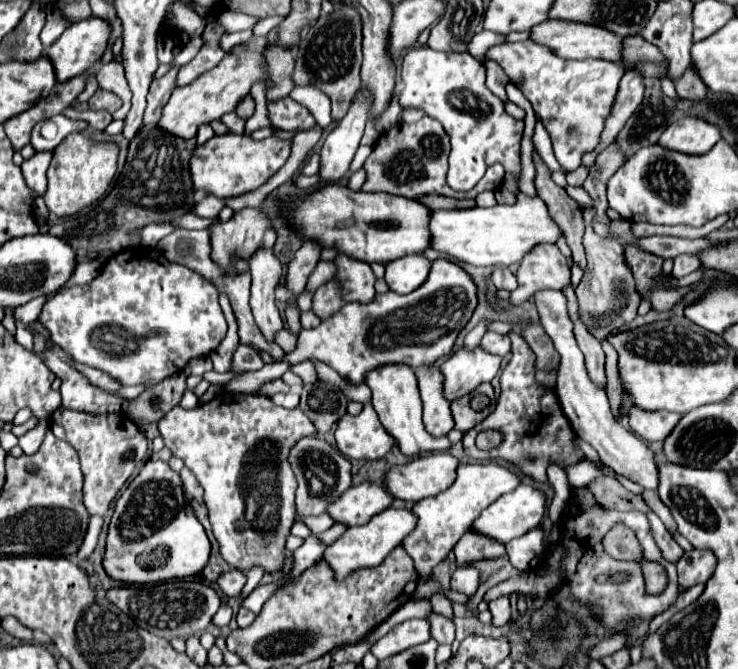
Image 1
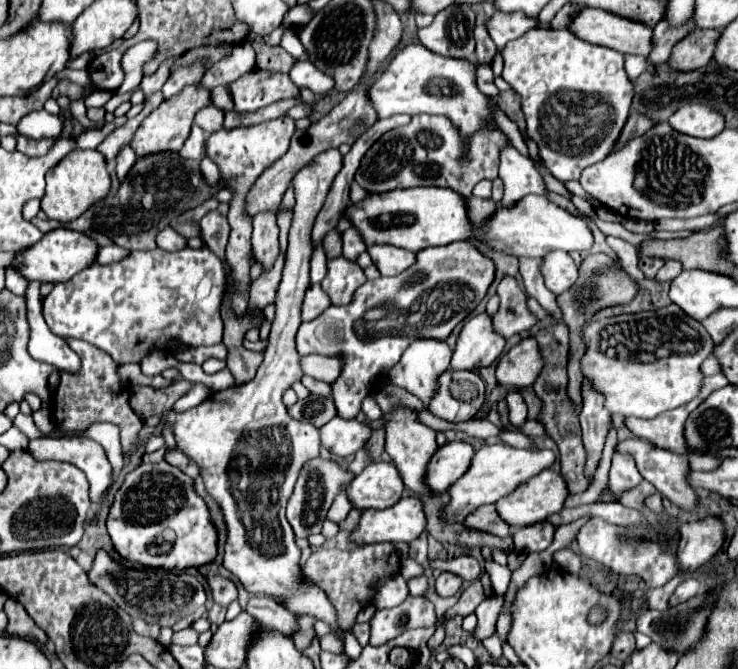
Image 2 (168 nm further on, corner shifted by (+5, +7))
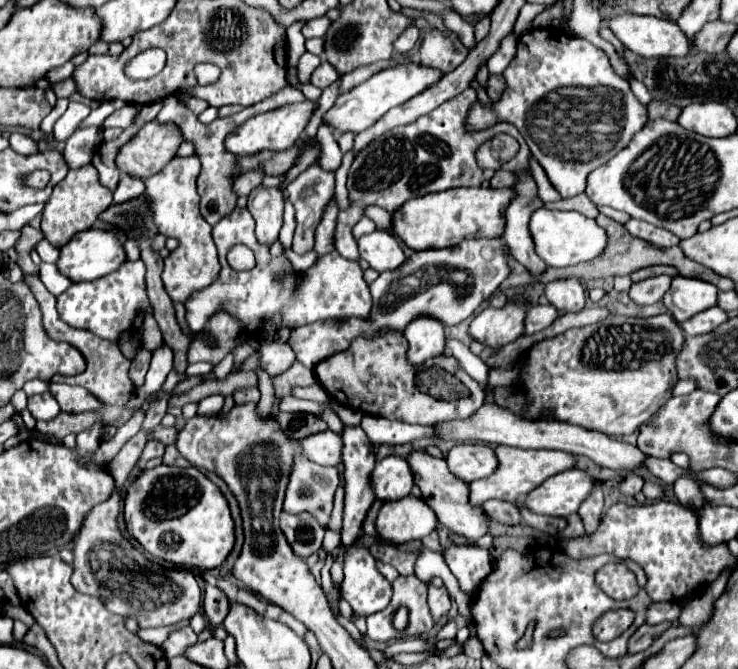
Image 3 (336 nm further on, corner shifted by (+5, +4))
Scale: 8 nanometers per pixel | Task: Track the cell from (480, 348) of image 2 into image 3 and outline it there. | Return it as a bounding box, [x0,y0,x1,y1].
[470,293,530,349]

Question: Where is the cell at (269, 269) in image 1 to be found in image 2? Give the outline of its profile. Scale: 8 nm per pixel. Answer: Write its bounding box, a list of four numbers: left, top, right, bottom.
[252,212,280,272]

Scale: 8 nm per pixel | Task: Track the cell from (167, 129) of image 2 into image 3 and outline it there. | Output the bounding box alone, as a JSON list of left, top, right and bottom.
[116,121,182,179]

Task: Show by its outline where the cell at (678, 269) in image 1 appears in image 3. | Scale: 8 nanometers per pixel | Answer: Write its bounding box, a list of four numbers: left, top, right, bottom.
[628,275,672,307]

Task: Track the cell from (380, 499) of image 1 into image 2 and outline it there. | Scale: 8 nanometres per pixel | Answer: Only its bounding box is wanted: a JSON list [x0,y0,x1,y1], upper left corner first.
[346,462,404,510]

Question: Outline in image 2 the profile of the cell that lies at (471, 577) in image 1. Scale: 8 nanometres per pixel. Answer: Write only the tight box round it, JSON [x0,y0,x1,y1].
[436,572,462,596]

